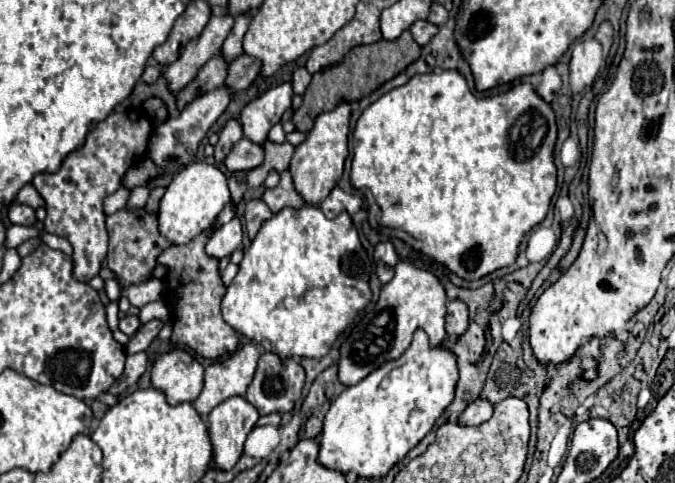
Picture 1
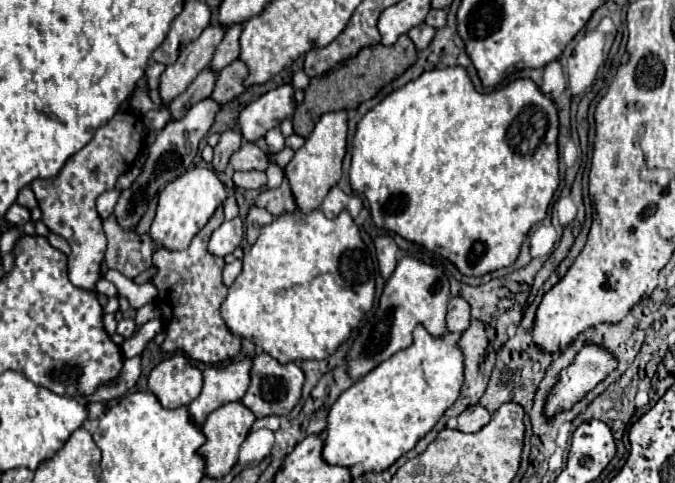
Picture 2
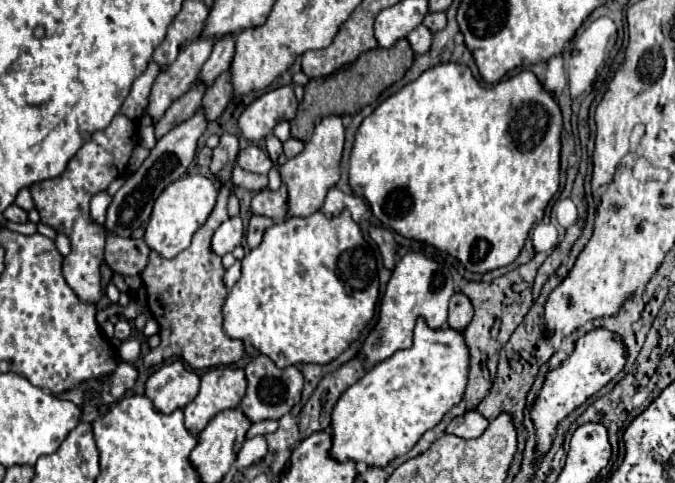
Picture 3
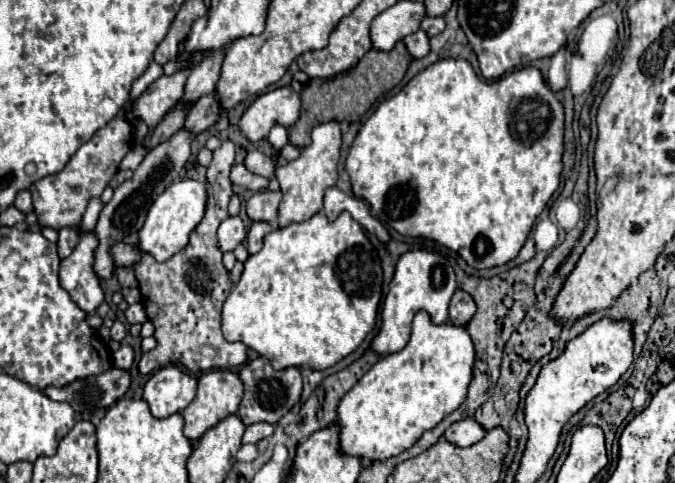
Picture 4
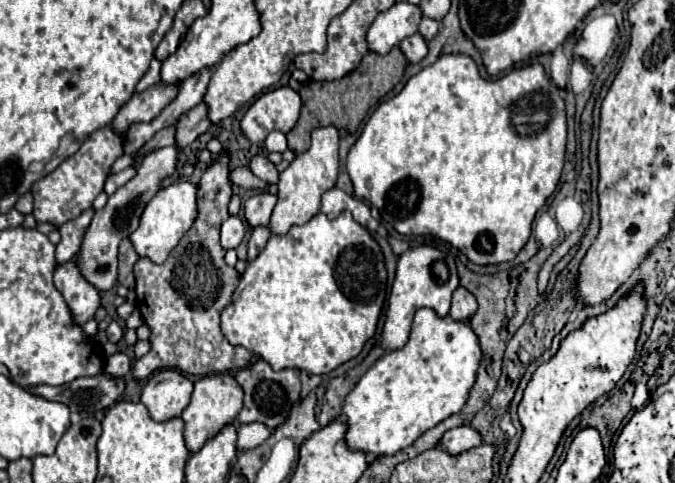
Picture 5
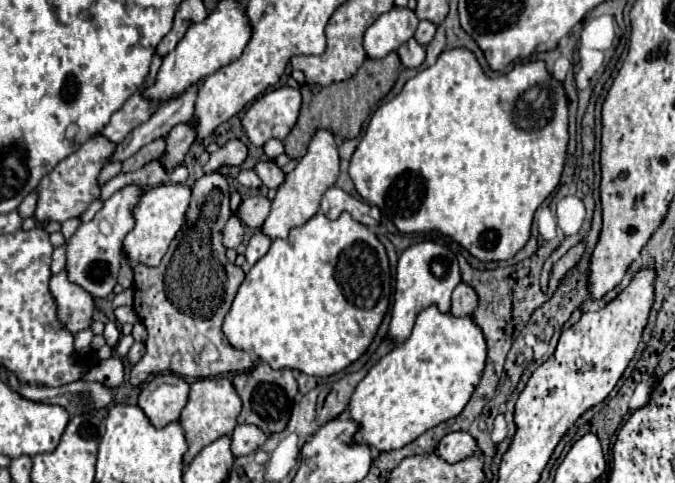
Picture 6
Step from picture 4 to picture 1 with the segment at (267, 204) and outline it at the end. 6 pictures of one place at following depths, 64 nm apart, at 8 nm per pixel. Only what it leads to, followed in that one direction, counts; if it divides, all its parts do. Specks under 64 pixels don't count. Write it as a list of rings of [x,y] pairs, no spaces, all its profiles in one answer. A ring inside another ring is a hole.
[[[284,170],[282,172],[282,178],[280,178],[280,184],[272,190],[266,190],[262,200],[268,204],[268,208],[276,214],[280,212],[282,208],[302,208],[304,206],[304,200],[298,196],[298,192],[294,190],[294,184],[292,184],[292,178],[290,178],[290,172]]]

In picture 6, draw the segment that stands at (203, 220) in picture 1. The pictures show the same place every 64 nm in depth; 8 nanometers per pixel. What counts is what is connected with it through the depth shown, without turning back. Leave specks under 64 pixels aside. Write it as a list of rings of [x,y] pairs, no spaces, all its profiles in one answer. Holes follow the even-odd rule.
[[[168,184],[168,186],[154,186],[140,196],[140,204],[132,208],[134,228],[128,232],[124,240],[124,256],[128,258],[130,268],[136,268],[138,264],[156,266],[160,264],[162,256],[166,254],[172,238],[178,234],[178,230],[184,226],[184,214],[190,204],[190,188],[186,184]]]

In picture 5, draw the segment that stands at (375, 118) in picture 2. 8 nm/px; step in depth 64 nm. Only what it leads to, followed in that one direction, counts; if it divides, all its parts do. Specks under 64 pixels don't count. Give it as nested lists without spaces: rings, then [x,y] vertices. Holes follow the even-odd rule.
[[[442,54],[436,64],[420,70],[416,76],[412,76],[400,94],[394,98],[382,102],[370,120],[366,122],[360,138],[352,146],[348,154],[346,170],[350,174],[350,180],[354,184],[354,194],[368,202],[370,192],[370,204],[380,210],[380,218],[388,224],[392,224],[400,234],[406,236],[420,236],[420,234],[432,234],[438,236],[444,242],[450,242],[454,248],[458,248],[462,254],[468,256],[474,264],[500,264],[514,260],[516,254],[524,248],[526,240],[530,238],[530,228],[534,222],[536,212],[544,206],[546,198],[556,190],[564,166],[564,152],[566,152],[566,108],[564,100],[560,96],[560,88],[546,76],[544,66],[534,62],[530,66],[514,68],[512,72],[504,74],[496,80],[484,80],[478,72],[476,62],[468,54]]]

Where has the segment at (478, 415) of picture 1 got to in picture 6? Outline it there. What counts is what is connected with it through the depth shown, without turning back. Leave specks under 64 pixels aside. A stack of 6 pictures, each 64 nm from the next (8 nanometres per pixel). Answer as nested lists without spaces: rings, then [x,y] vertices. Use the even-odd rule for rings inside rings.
[[[452,432],[452,434],[446,434],[440,440],[438,448],[436,448],[436,454],[444,462],[448,462],[448,464],[456,464],[460,460],[466,460],[474,452],[476,452],[476,440],[468,432]]]

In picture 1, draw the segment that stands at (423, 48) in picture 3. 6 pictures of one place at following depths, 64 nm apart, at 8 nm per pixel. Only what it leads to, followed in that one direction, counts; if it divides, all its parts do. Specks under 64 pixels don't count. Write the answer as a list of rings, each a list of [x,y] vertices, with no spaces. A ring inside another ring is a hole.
[[[418,20],[418,22],[414,22],[412,28],[410,28],[410,34],[412,34],[412,38],[418,42],[418,46],[428,44],[436,32],[438,32],[438,26],[434,26],[434,24],[426,22],[426,20]]]

